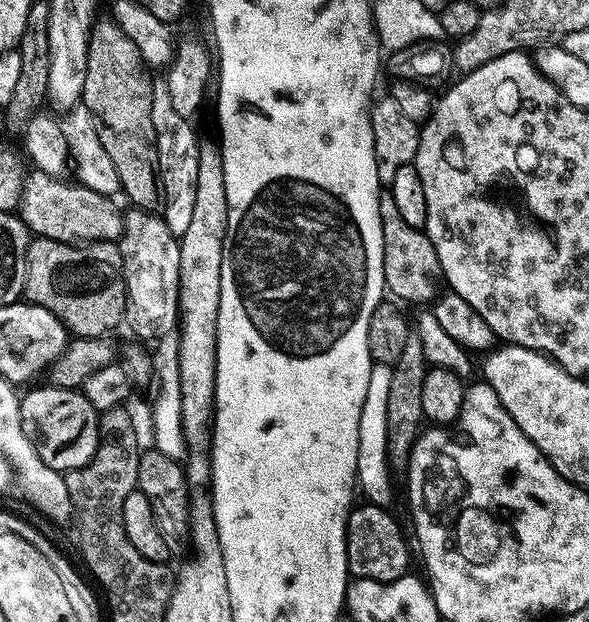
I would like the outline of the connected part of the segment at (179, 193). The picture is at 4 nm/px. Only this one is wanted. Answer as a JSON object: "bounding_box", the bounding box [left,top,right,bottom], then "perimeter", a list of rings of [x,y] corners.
{"bounding_box":[151,81,201,236],"perimeter":[[[164,81],[153,84],[151,101],[151,121],[155,125],[157,138],[157,177],[161,184],[161,204],[159,214],[165,220],[167,229],[175,236],[187,233],[187,224],[191,221],[195,207],[195,177],[199,174],[199,149],[201,143],[193,132],[193,123],[179,117],[171,106],[171,93],[167,93]]]}

